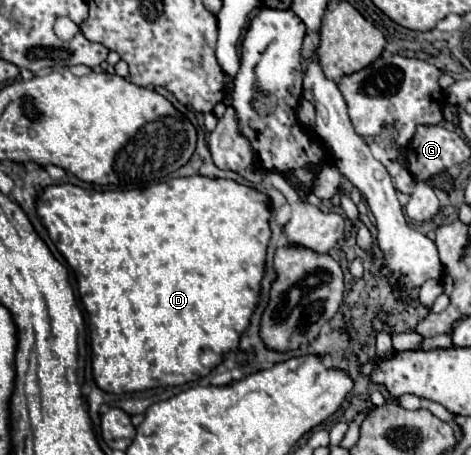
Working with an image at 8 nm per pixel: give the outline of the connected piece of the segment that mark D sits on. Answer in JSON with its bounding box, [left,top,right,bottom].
[37,175,271,393]

